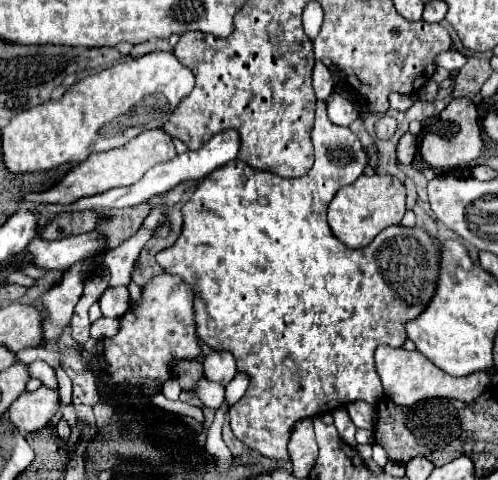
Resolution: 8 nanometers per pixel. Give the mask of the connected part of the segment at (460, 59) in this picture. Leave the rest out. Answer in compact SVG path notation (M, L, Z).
M446 50L446 52L438 54L436 64L442 66L442 68L446 68L446 70L450 70L454 74L454 72L458 72L466 64L466 56L460 54L458 50Z

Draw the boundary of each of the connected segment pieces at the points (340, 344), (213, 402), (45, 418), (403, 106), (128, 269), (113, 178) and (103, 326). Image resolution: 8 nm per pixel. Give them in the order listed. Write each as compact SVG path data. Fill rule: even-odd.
M322 100L316 104L316 120L314 120L310 138L312 138L312 146L314 146L314 166L300 178L280 178L272 172L252 168L242 160L232 160L226 168L220 168L218 172L212 172L202 182L198 182L198 186L196 186L194 194L190 196L190 200L184 202L184 206L182 206L184 226L182 226L182 232L180 232L178 240L170 248L156 254L158 266L164 272L172 274L172 276L180 276L182 282L186 282L192 288L192 292L196 296L196 302L200 300L202 318L200 318L200 312L194 318L198 338L202 342L206 342L210 348L230 350L234 354L238 370L246 372L250 376L250 386L248 386L246 394L228 410L234 436L240 442L244 442L248 448L260 452L262 456L276 458L276 460L290 460L286 444L288 444L290 432L292 432L296 422L328 414L328 412L332 412L340 406L346 406L350 402L356 402L356 400L376 404L384 396L380 376L374 368L374 350L376 350L378 344L392 344L392 346L402 346L404 344L404 340L406 340L406 330L404 330L406 320L412 320L414 316L418 316L422 312L422 308L426 308L426 304L428 304L428 278L430 278L430 294L434 292L434 284L438 280L438 244L420 228L390 226L384 232L380 232L374 238L374 242L370 242L362 250L346 248L332 234L332 230L326 222L326 208L328 208L330 200L334 198L334 194L342 186L358 180L364 174L364 168L368 166L368 152L364 150L364 146L360 144L360 138L350 128L336 126L328 120L326 106L324 106Z
M200 378L194 386L194 392L196 396L200 398L200 402L208 408L218 408L224 400L224 386L222 384L216 384L216 382L210 382L206 378Z
M42 386L34 392L22 392L8 408L8 416L20 433L28 434L48 426L58 408L58 392Z
M392 92L392 94L390 94L390 106L392 106L394 110L406 112L414 102L416 102L416 96L410 96L410 94L398 94L398 92Z
M162 208L152 210L136 236L132 236L128 242L122 242L118 248L106 252L104 264L110 270L110 286L128 286L130 284L134 260L138 258L144 244L152 238L152 230L158 228L162 218L166 218L166 210L162 210Z
M146 130L142 134L138 134L134 140L130 140L128 144L124 144L122 148L114 148L110 152L100 152L94 156L88 156L82 164L74 166L72 170L66 172L66 176L54 184L52 188L38 192L38 194L28 194L22 202L28 208L36 208L40 204L60 204L60 206L70 206L74 202L78 202L80 198L88 198L88 196L96 196L102 194L106 190L112 188L120 188L120 186L132 186L134 182L138 182L146 170L150 170L156 164L168 162L176 156L172 138L164 132L164 130Z
M100 318L98 322L92 324L90 336L92 336L92 338L111 338L117 334L118 330L119 319Z

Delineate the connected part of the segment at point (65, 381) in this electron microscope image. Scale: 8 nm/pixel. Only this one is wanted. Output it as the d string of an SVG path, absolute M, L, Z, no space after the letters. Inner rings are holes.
M58 366L58 368L54 368L54 372L56 372L56 376L58 376L58 384L60 384L60 400L62 402L70 402L72 400L72 382L70 382L70 378L68 378L68 374L64 372L64 368L62 366Z

